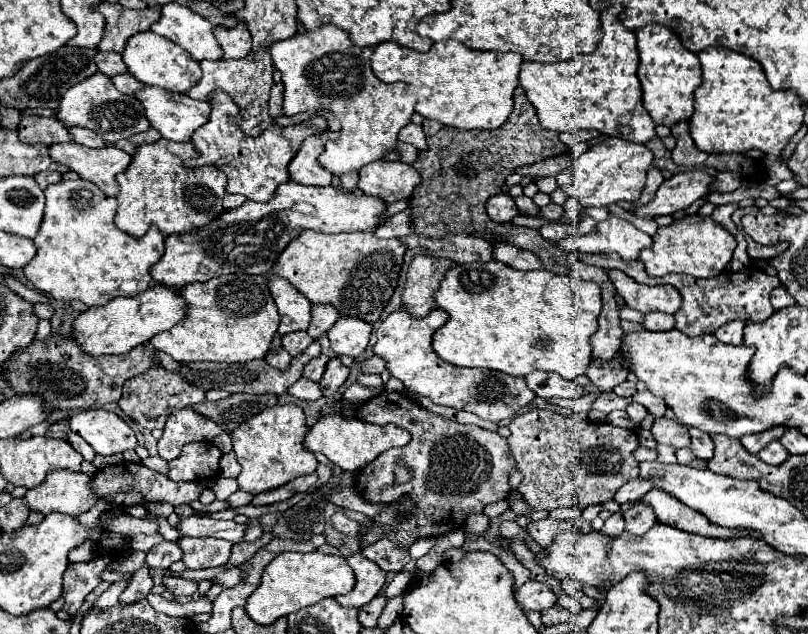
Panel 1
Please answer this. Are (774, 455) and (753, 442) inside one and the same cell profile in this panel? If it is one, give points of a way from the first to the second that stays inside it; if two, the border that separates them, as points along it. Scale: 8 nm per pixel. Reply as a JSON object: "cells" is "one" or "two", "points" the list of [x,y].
{"cells":"two","points":[[758,454],[766,445],[768,445],[768,443],[771,443],[775,440],[780,440]]}

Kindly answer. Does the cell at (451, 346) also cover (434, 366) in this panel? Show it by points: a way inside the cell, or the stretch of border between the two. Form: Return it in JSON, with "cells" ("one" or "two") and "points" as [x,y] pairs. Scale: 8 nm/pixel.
{"cells":"two","points":[[435,308],[443,309],[449,315],[446,323],[433,336],[432,347],[440,359],[458,367],[491,369],[495,372],[525,378]]}

